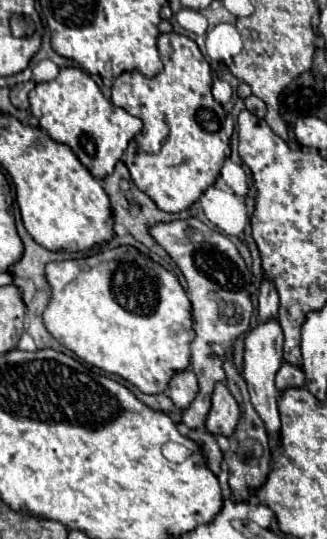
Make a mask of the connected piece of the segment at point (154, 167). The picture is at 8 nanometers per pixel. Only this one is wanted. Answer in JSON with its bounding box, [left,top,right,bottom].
[112,32,228,212]

